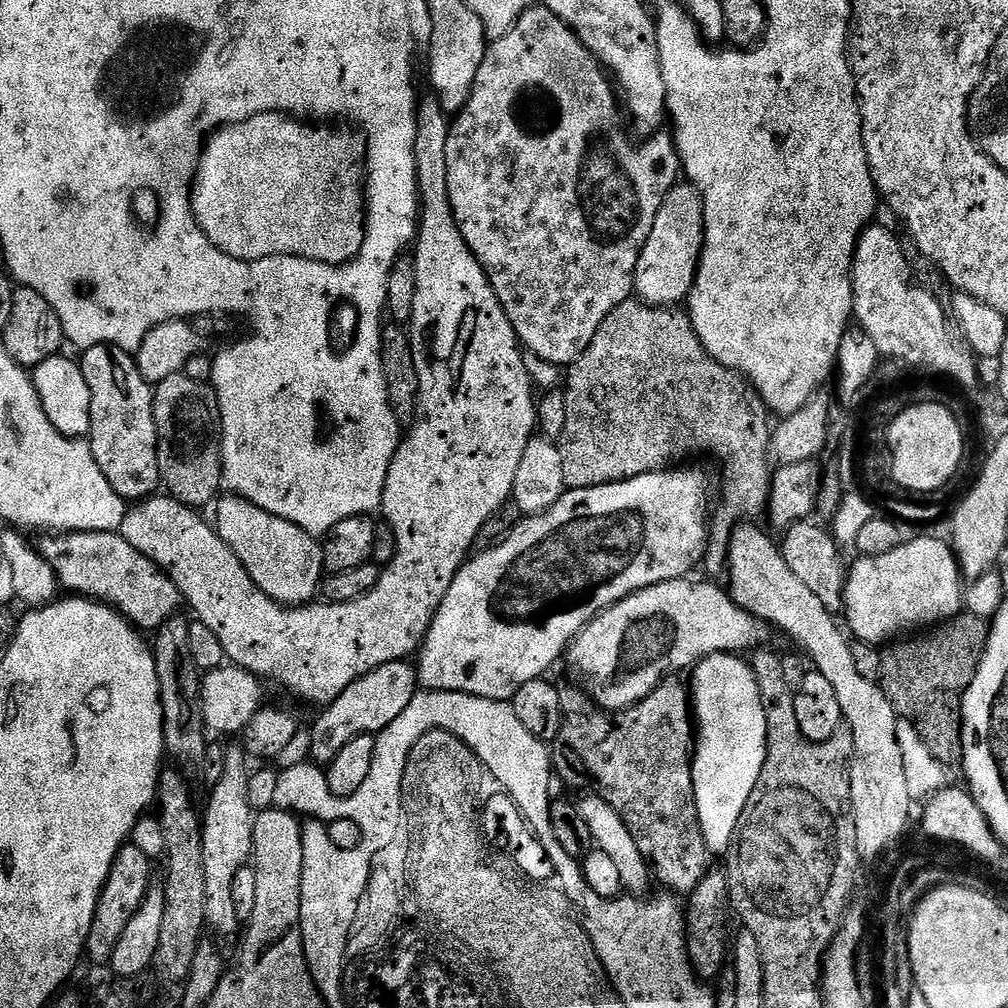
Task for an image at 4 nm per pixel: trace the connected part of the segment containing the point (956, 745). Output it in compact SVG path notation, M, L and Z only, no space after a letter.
M964 610L959 616L951 616L944 623L929 627L923 634L916 634L920 636L913 635L896 642L901 644L888 646L893 648L885 647L882 652L880 689L894 706L897 717L911 722L922 742L926 742L930 754L945 766L959 765L962 760L960 705L964 691L984 657L989 627L985 617Z

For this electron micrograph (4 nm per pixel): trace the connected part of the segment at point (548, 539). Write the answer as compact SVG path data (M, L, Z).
M676 466L671 470L663 472L651 472L650 474L642 474L638 478L630 478L623 480L617 484L603 484L602 486L594 486L593 488L573 488L565 491L563 496L558 498L558 502L554 502L554 506L550 506L544 512L540 512L537 516L525 515L519 523L515 524L510 532L502 540L494 543L492 547L484 552L473 555L466 563L460 567L460 572L454 578L454 582L450 586L450 590L446 590L446 598L442 598L442 606L438 606L436 617L432 620L430 630L424 636L424 642L418 649L418 657L420 656L420 664L418 663L418 684L421 689L429 692L465 692L471 696L481 696L482 698L490 698L491 700L511 701L514 694L518 694L518 690L522 690L522 686L526 686L526 682L531 680L539 680L545 675L544 672L556 659L563 657L568 651L568 645L572 643L573 638L586 627L594 617L602 610L606 610L610 606L618 603L622 598L626 598L630 594L634 594L643 588L649 588L655 584L661 584L667 580L679 580L687 577L688 572L692 568L692 564L699 565L704 559L704 545L706 543L706 516L704 520L704 511L708 508L708 476L700 468L684 468L688 466Z

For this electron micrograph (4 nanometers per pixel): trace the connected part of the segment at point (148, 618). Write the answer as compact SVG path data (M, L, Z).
M65 532L48 534L45 537L38 544L38 551L53 568L61 589L69 588L72 591L69 593L77 597L91 598L115 608L125 620L140 630L160 628L171 616L181 611L182 597L178 586L174 586L171 578L157 564L150 562L146 554L134 550L134 546L130 546L130 542L126 542L126 538L122 538L119 532Z

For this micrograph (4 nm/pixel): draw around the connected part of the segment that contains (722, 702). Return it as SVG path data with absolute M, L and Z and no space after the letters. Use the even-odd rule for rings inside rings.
M716 652L695 665L692 674L690 704L698 733L694 740L692 777L698 822L709 853L724 854L732 844L738 818L742 818L742 810L746 810L754 786L758 786L765 762L768 748L765 710L752 665L743 655Z

